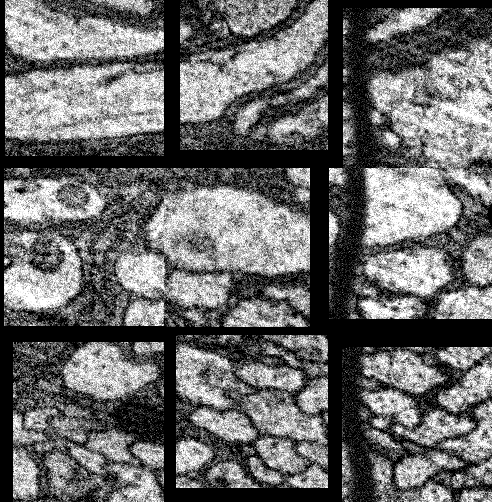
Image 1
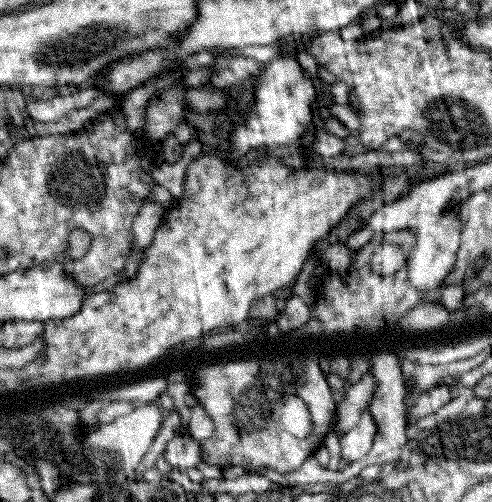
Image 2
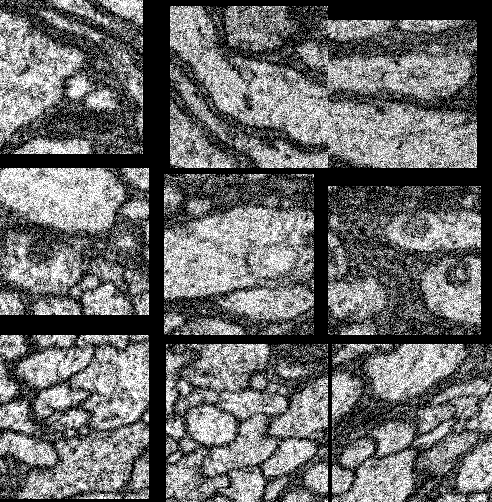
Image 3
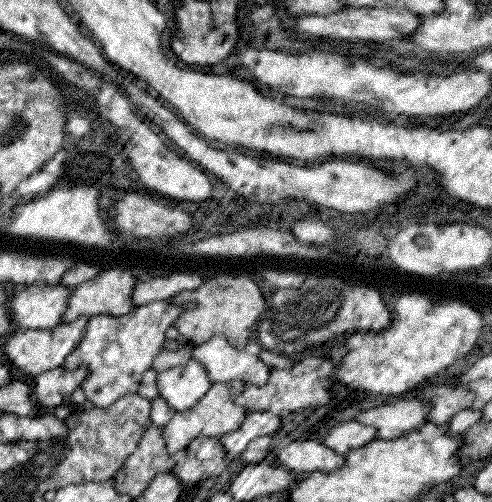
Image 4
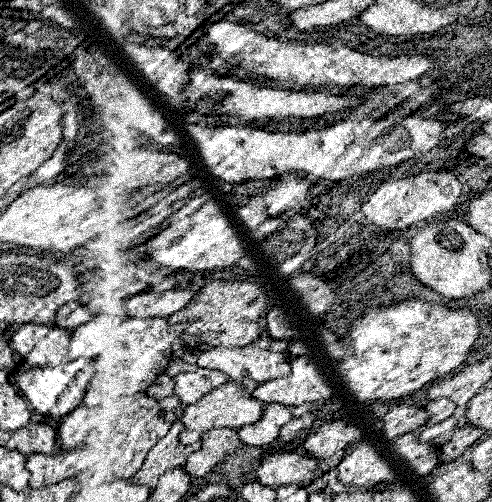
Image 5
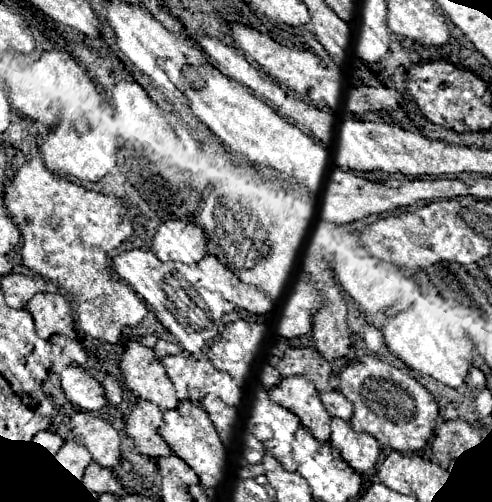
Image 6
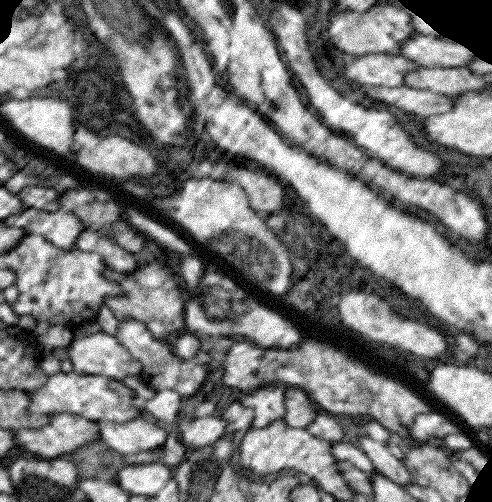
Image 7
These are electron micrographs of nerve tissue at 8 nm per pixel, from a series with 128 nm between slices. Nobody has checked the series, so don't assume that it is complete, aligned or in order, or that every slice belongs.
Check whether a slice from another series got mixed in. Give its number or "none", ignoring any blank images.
2

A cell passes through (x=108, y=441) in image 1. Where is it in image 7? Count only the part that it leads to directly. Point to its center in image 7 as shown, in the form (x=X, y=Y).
(x=267, y=400)

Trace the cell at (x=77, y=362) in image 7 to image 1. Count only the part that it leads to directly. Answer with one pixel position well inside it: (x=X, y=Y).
(x=322, y=395)

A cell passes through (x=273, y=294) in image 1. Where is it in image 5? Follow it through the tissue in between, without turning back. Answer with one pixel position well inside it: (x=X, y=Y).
(x=162, y=304)

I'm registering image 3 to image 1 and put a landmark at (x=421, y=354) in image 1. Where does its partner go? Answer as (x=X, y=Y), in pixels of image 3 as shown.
(x=54, y=343)

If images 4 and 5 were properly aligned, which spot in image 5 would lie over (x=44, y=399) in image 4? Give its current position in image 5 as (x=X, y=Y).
(x=78, y=433)

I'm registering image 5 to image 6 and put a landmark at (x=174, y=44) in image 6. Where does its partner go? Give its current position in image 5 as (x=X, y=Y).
(x=426, y=121)

